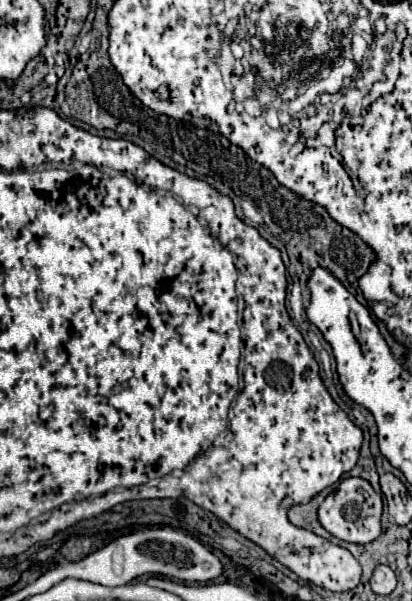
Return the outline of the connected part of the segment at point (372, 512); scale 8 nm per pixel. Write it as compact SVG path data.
M346 477L340 481L334 493L330 493L324 503L318 507L318 519L322 527L334 537L350 543L370 543L380 535L380 517L382 517L382 497L372 489L366 479Z

